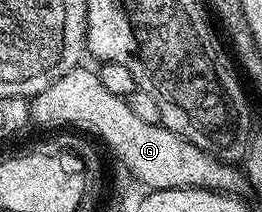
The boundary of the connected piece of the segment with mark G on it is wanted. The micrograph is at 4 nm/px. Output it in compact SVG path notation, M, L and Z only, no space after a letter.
M86 65L75 67L60 77L60 81L33 96L30 114L35 124L38 122L54 127L50 129L73 129L90 137L99 135L118 154L119 161L150 191L202 187L206 191L238 193L242 183L244 187L243 172L235 164L209 155L167 127L140 121L140 117L132 113L129 102L121 95L108 93L100 82L97 70L89 71Z

